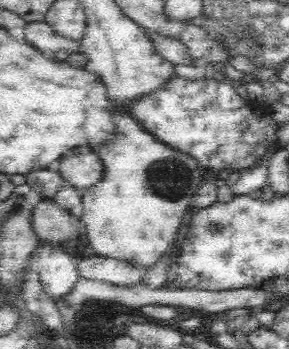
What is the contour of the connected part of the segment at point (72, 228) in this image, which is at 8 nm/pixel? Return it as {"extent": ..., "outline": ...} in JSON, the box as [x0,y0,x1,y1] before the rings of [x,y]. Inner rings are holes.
{"extent":[32,200,84,244],"outline":[[[42,200],[32,208],[32,231],[42,243],[61,243],[66,244],[70,239],[76,239],[84,233],[81,221],[72,221],[70,212],[58,207],[51,200]]]}

